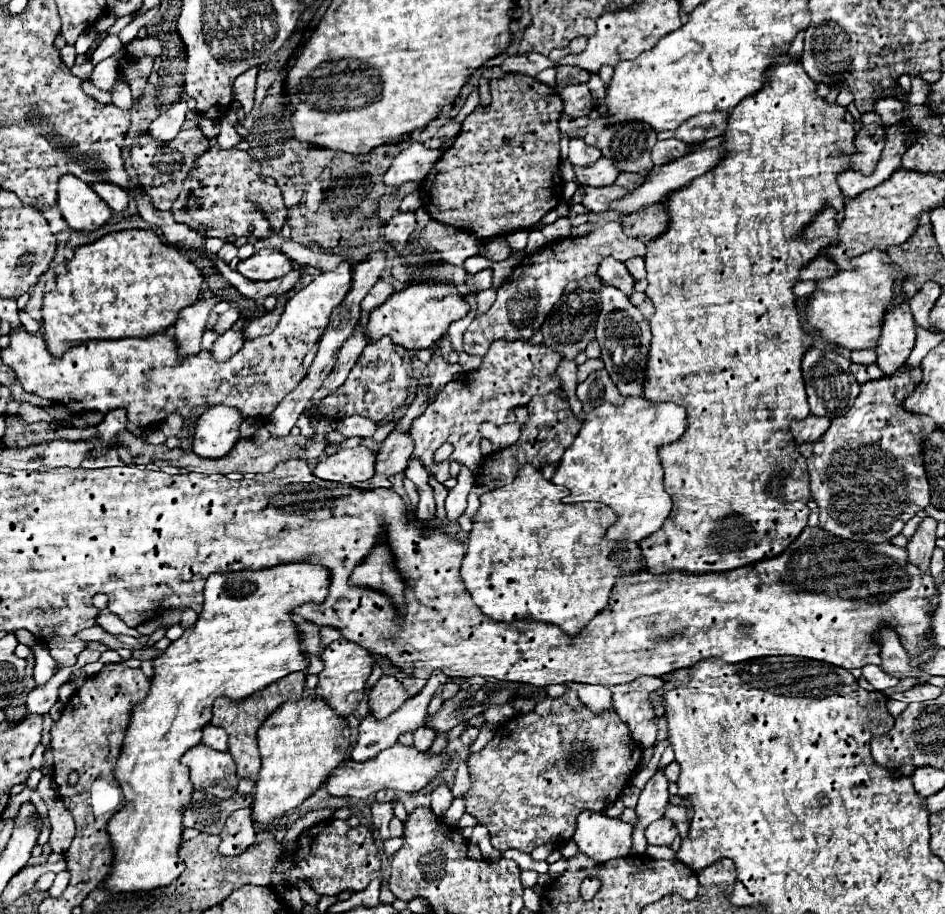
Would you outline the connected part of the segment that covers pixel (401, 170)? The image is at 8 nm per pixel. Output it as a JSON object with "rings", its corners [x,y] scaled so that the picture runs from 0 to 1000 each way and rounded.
{"rings":[[[437,155],[433,162],[418,171],[414,184],[407,188],[405,199],[414,204],[424,204],[429,199],[448,197],[465,173],[465,164],[456,164],[450,162],[446,155]]]}

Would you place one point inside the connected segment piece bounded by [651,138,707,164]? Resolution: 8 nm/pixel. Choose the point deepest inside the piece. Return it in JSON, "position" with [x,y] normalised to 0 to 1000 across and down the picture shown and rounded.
{"position":[703,165]}

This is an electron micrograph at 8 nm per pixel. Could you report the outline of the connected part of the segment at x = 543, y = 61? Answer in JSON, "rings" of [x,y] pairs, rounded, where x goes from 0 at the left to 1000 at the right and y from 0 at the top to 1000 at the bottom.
{"rings":[[[566,57],[537,61],[530,70],[530,74],[534,79],[553,79],[556,83],[568,83],[572,77],[577,77],[581,72],[592,72],[592,70],[581,68],[579,61],[572,61],[572,59],[566,59]]]}

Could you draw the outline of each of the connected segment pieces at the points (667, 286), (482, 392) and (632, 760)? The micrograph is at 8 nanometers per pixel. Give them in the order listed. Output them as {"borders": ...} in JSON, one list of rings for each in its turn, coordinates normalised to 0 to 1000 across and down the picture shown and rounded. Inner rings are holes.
{"borders":[[[[822,59],[816,63],[818,70],[814,72],[810,94],[786,107],[774,123],[769,131],[769,140],[763,147],[765,158],[763,162],[767,164],[763,177],[754,182],[750,188],[744,193],[733,195],[729,201],[723,206],[716,206],[710,210],[708,219],[704,221],[704,230],[708,236],[708,247],[706,252],[685,265],[685,278],[683,278],[683,289],[685,289],[685,317],[683,322],[689,326],[693,335],[693,344],[687,350],[687,359],[691,365],[691,372],[687,376],[687,392],[685,392],[685,403],[683,403],[683,416],[680,416],[680,433],[685,438],[695,438],[695,440],[712,440],[719,442],[727,449],[727,470],[725,475],[699,490],[699,508],[704,514],[704,538],[712,547],[712,558],[704,573],[689,586],[680,589],[676,593],[676,600],[680,602],[683,619],[693,619],[687,623],[689,627],[704,627],[703,619],[727,619],[727,624],[738,624],[738,626],[761,626],[761,624],[774,624],[774,621],[784,621],[793,615],[801,615],[807,611],[818,611],[843,589],[843,584],[854,575],[854,545],[856,540],[856,519],[854,519],[854,505],[852,501],[843,495],[843,488],[839,484],[835,464],[837,460],[850,460],[856,455],[856,442],[852,433],[852,420],[848,414],[848,387],[852,387],[852,381],[860,376],[860,370],[854,368],[852,372],[852,361],[846,352],[846,344],[841,339],[841,322],[837,319],[839,311],[846,306],[846,293],[852,291],[852,287],[860,284],[869,274],[877,267],[875,260],[869,260],[865,265],[850,265],[843,260],[848,247],[852,243],[860,241],[860,234],[869,230],[873,221],[877,221],[886,230],[886,239],[890,239],[890,225],[892,225],[892,214],[890,206],[886,204],[884,193],[892,186],[896,186],[898,175],[888,173],[888,171],[898,171],[903,168],[903,138],[894,133],[894,116],[888,116],[886,112],[877,112],[869,105],[865,105],[865,90],[854,83],[854,79],[848,72],[848,66],[835,61],[835,59]]],[[[524,372],[517,381],[517,385],[511,389],[511,398],[505,407],[488,409],[484,416],[475,418],[462,435],[450,446],[450,451],[437,460],[435,464],[435,479],[439,484],[437,499],[446,501],[452,514],[460,519],[460,523],[469,530],[475,525],[475,505],[484,503],[498,512],[498,516],[505,514],[511,499],[507,492],[509,477],[505,473],[505,466],[509,462],[522,462],[524,466],[545,462],[543,446],[556,444],[560,435],[566,431],[579,431],[581,427],[592,425],[592,416],[587,414],[587,403],[592,400],[594,389],[581,383],[577,376],[560,376],[560,374],[534,374]],[[475,484],[479,488],[479,497],[475,503],[460,508],[458,495]]],[[[598,757],[589,766],[577,761],[562,779],[547,781],[543,788],[528,792],[524,805],[509,823],[496,825],[498,862],[490,875],[494,888],[517,906],[520,923],[526,930],[547,928],[560,934],[572,923],[604,919],[613,888],[638,888],[649,880],[674,842],[678,825],[678,818],[670,812],[666,796],[651,777],[630,781],[611,766],[608,757]]]]}

